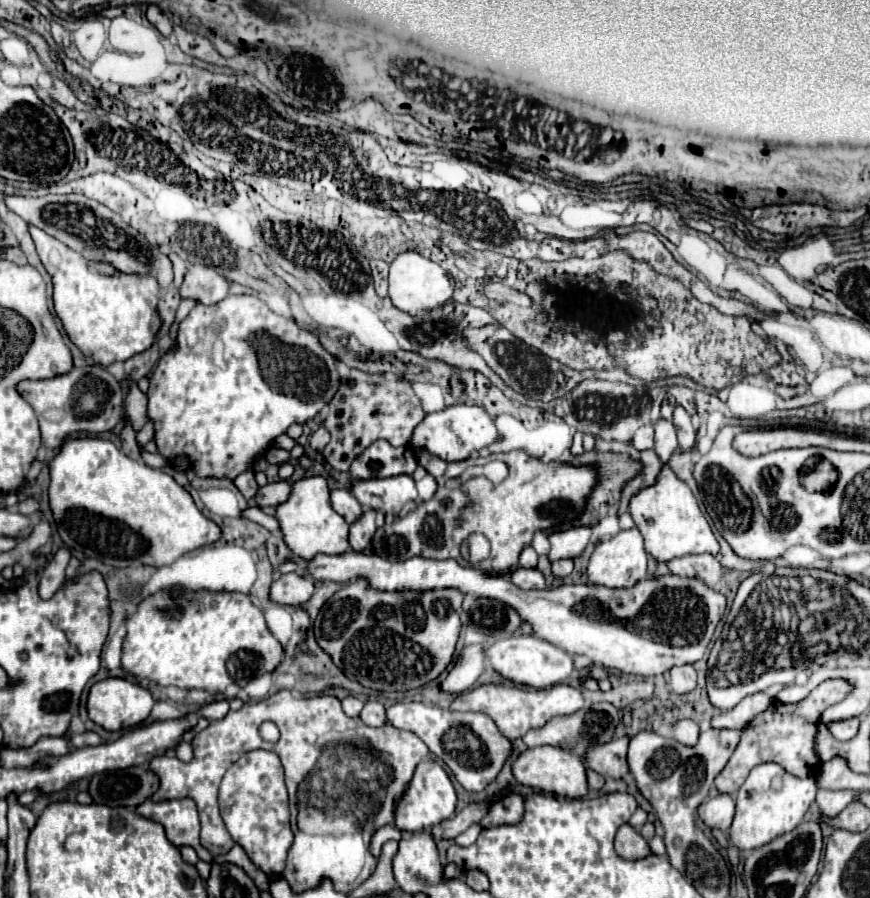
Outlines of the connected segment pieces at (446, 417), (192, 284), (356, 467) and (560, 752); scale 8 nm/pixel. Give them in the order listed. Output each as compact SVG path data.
M460 403L436 413L428 413L424 421L414 429L410 443L412 447L426 449L444 461L464 461L468 457L474 457L480 449L496 443L498 439L500 433L492 421L492 415L488 415L482 407L470 407Z
M188 265L188 273L180 287L182 299L192 299L204 305L222 301L228 295L228 281L204 265Z
M374 441L364 453L360 453L352 465L352 479L384 479L408 473L412 475L418 461L414 451L406 447L392 447L388 441Z
M534 747L524 751L516 763L514 763L514 777L520 785L528 785L538 791L556 793L570 799L580 799L588 795L588 781L586 781L586 765L582 757L576 757L576 753L568 753L568 749L560 747Z

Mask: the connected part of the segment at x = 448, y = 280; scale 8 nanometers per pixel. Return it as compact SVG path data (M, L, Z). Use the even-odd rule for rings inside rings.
M406 251L394 259L390 265L390 289L388 297L394 307L408 315L416 315L420 311L442 307L454 295L454 279L434 261L422 257L416 251Z

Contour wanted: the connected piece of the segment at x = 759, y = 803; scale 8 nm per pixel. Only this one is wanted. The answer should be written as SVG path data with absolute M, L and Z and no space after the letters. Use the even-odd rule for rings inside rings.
M776 763L756 765L736 795L736 815L730 827L732 845L740 851L750 851L764 847L782 833L792 831L804 819L810 803L816 797L816 791L818 787L814 777L800 779Z

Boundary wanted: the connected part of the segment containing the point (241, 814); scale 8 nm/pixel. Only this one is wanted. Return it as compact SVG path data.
M258 749L242 755L226 771L220 783L218 801L221 817L232 839L246 851L250 861L270 879L282 875L288 849L292 847L292 829L288 789L284 783L282 763L276 753Z

